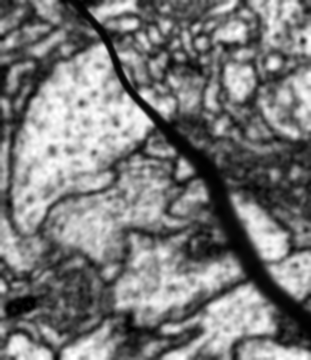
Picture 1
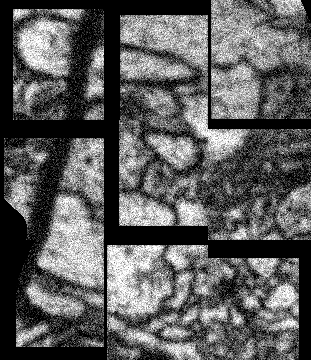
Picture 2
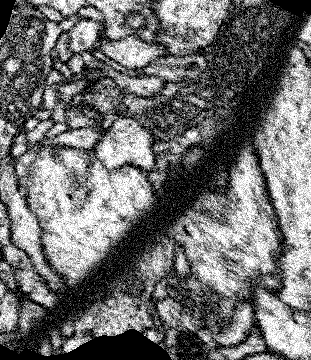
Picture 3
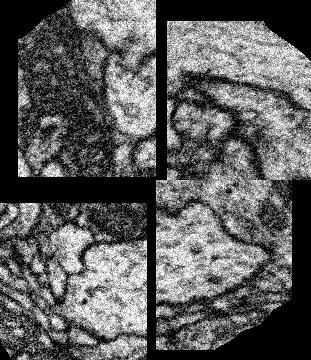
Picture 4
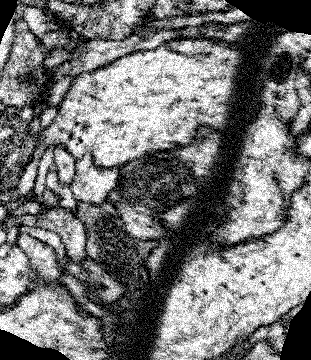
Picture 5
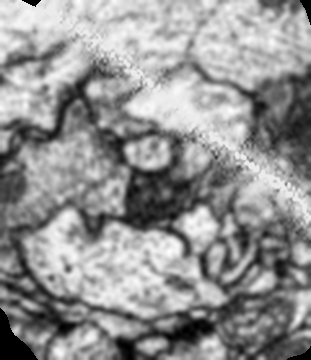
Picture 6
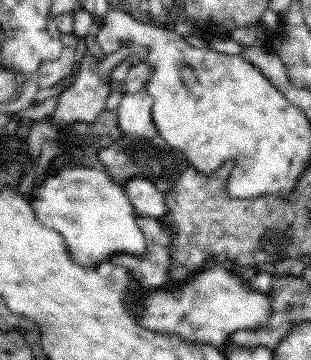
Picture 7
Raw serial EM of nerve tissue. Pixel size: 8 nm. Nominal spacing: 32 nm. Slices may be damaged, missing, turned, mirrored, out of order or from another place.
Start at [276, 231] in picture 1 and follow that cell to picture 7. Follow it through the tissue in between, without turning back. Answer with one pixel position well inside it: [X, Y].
[93, 213]

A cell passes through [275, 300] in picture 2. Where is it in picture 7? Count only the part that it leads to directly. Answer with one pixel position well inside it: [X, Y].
[64, 23]

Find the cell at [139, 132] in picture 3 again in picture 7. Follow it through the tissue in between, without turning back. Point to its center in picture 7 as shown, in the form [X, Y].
[135, 115]

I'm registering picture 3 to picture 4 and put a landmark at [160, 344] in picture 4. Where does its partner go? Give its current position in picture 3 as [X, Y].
[11, 287]

